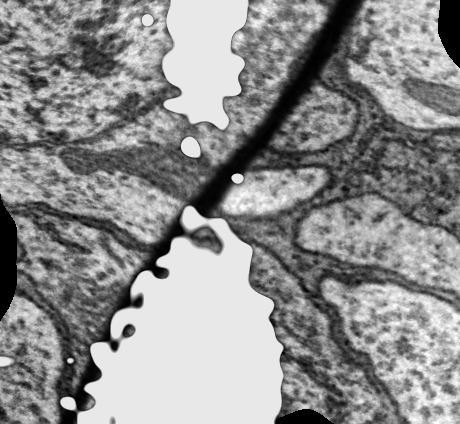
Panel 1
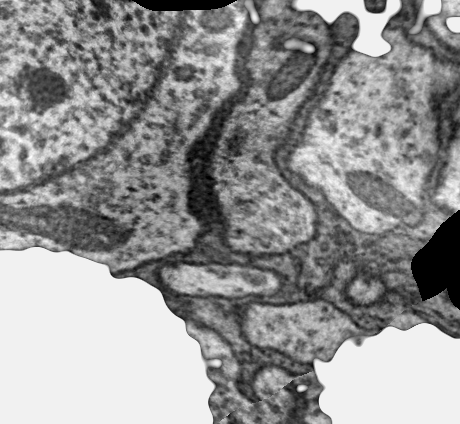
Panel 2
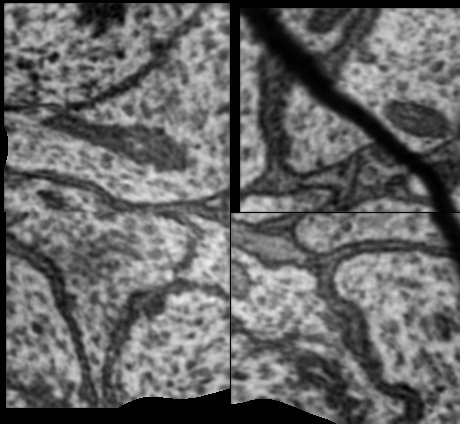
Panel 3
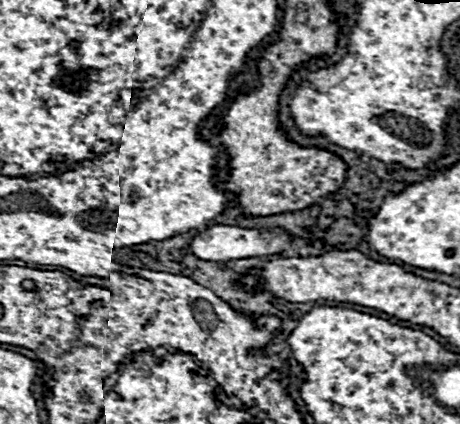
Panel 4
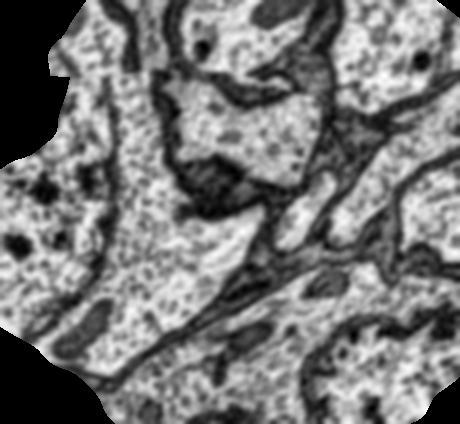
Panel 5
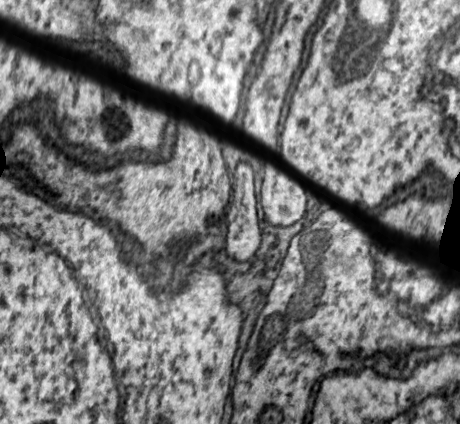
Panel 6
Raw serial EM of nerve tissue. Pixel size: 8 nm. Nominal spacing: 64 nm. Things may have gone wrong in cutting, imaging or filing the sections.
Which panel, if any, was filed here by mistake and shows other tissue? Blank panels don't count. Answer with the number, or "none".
none

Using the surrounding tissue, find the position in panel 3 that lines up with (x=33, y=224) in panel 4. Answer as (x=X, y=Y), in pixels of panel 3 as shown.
(x=68, y=142)

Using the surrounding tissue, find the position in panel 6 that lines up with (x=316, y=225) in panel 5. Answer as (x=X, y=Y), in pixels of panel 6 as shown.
(x=260, y=212)

